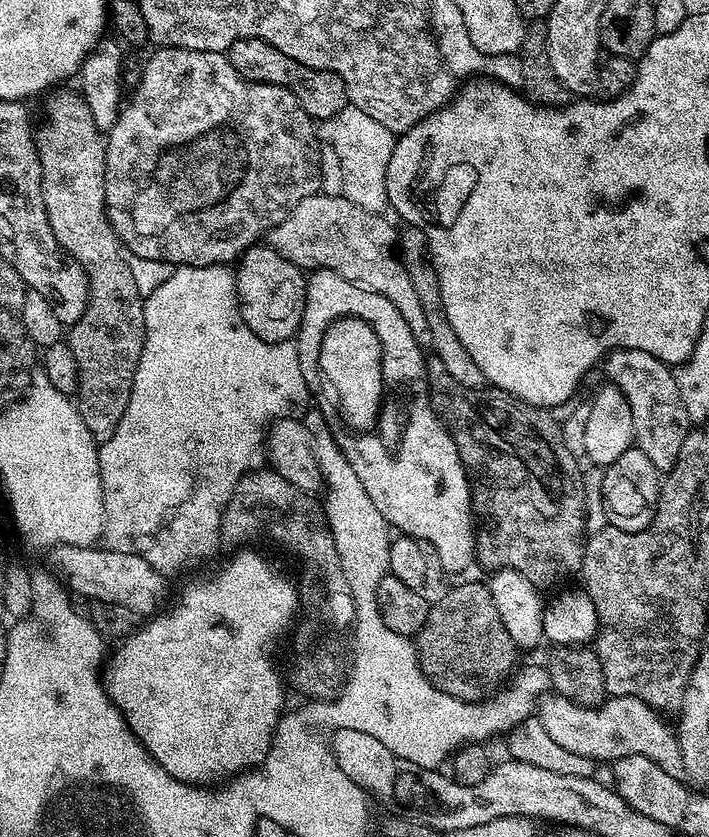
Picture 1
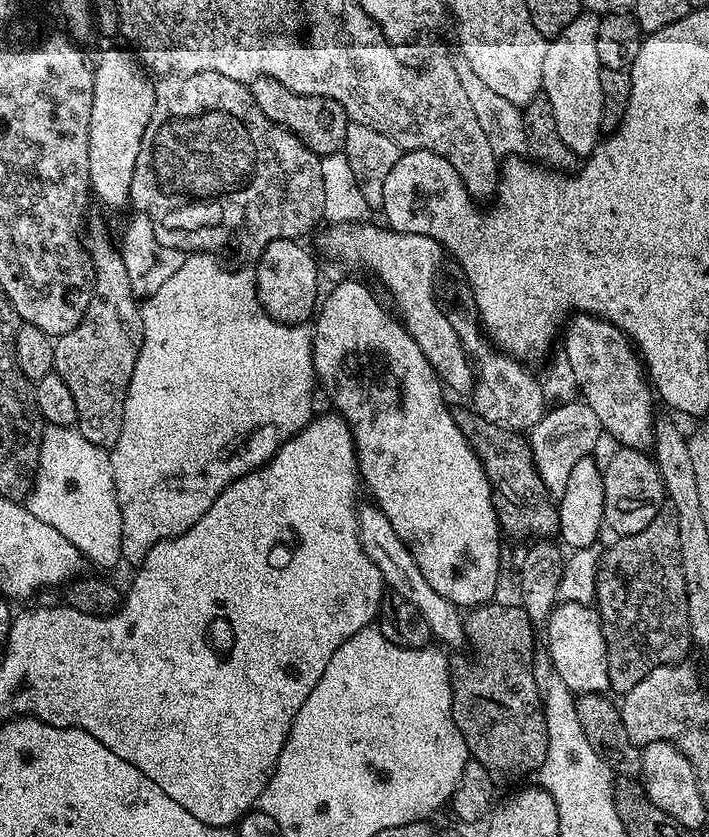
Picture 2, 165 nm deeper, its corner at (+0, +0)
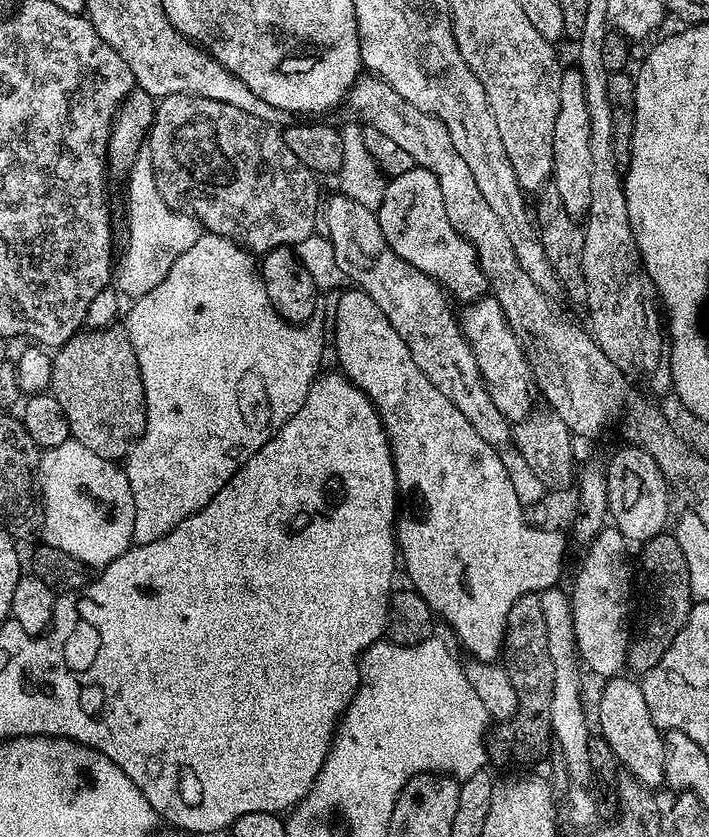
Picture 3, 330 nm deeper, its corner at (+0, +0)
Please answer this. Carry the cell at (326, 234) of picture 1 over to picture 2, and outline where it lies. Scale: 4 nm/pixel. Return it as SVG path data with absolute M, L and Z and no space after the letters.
M372 223L328 224L320 236L321 250L328 256L353 260L354 263L369 268L380 279L381 286L392 295L391 307L398 313L398 318L410 338L418 342L418 350L422 350L426 362L430 362L436 372L436 379L445 389L453 388L456 392L471 393L474 383L472 365L458 342L458 334L454 334L454 326L446 322L446 314L442 314L432 292L432 271L435 270L440 256L442 257L440 243L429 236L395 232L390 227L379 228Z

